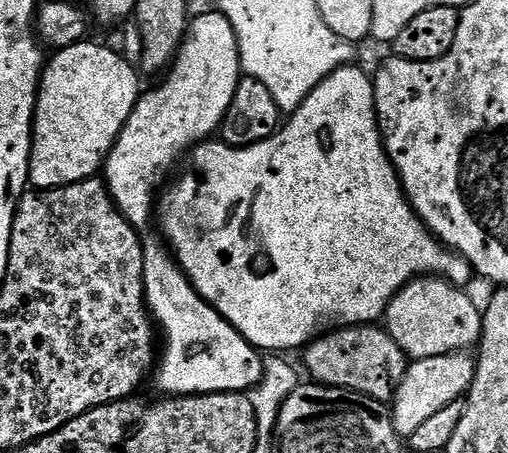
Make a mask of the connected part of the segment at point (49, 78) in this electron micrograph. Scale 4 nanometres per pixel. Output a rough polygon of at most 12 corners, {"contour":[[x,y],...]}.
{"contour":[[91,39],[50,54],[31,123],[36,190],[94,178],[141,88]]}

